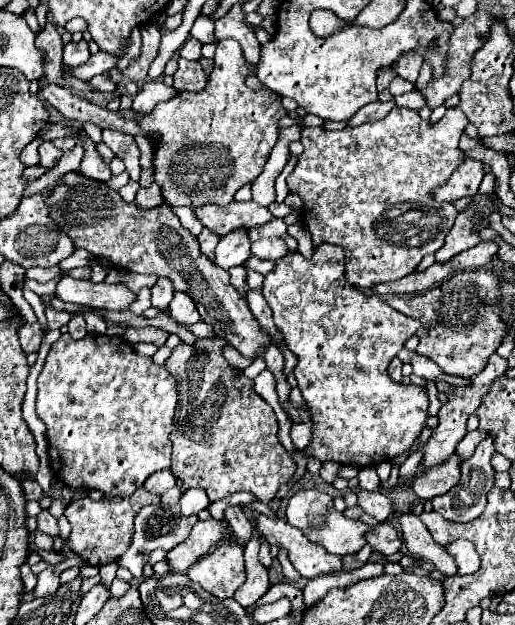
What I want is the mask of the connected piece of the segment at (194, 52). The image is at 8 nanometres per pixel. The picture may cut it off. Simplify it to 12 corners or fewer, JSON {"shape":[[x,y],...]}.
{"shape":[[190,37],[180,47],[180,57],[200,59],[202,43]]}

